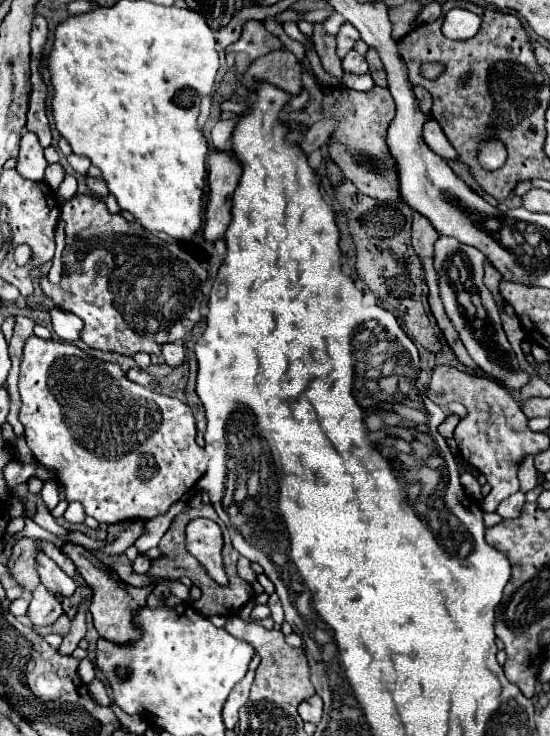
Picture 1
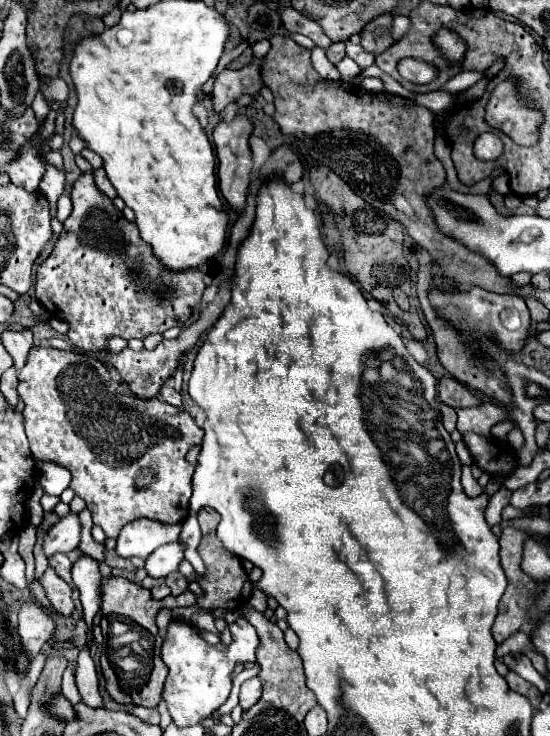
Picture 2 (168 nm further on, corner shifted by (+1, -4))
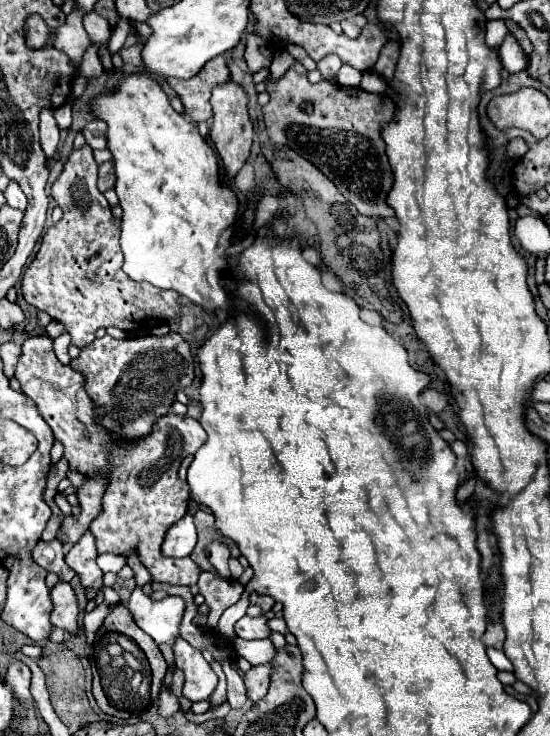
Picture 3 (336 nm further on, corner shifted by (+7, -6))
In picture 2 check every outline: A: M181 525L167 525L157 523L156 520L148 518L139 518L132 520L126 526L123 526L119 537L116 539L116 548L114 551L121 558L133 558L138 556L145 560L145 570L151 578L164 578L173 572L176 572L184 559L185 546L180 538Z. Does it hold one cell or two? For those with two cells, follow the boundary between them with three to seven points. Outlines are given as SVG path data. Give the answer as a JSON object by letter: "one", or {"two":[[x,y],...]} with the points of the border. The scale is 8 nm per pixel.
{"A":{"two":[[177,539],[160,545],[146,561]]}}

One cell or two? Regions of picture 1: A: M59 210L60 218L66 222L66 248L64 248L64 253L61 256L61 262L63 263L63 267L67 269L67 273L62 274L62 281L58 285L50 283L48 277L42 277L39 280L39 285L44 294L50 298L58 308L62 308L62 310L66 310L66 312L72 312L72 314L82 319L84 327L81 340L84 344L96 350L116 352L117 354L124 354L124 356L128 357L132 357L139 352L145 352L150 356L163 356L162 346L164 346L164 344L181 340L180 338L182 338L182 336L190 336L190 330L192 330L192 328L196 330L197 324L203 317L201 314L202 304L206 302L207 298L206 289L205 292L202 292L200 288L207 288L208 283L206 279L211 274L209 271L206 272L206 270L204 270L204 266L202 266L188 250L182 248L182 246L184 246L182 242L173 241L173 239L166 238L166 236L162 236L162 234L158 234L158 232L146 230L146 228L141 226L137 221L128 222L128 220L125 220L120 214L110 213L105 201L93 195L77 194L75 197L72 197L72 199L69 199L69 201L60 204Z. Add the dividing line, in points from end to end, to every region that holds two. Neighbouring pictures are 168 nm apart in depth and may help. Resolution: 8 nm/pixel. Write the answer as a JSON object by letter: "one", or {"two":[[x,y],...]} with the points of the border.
{"A":"one"}

